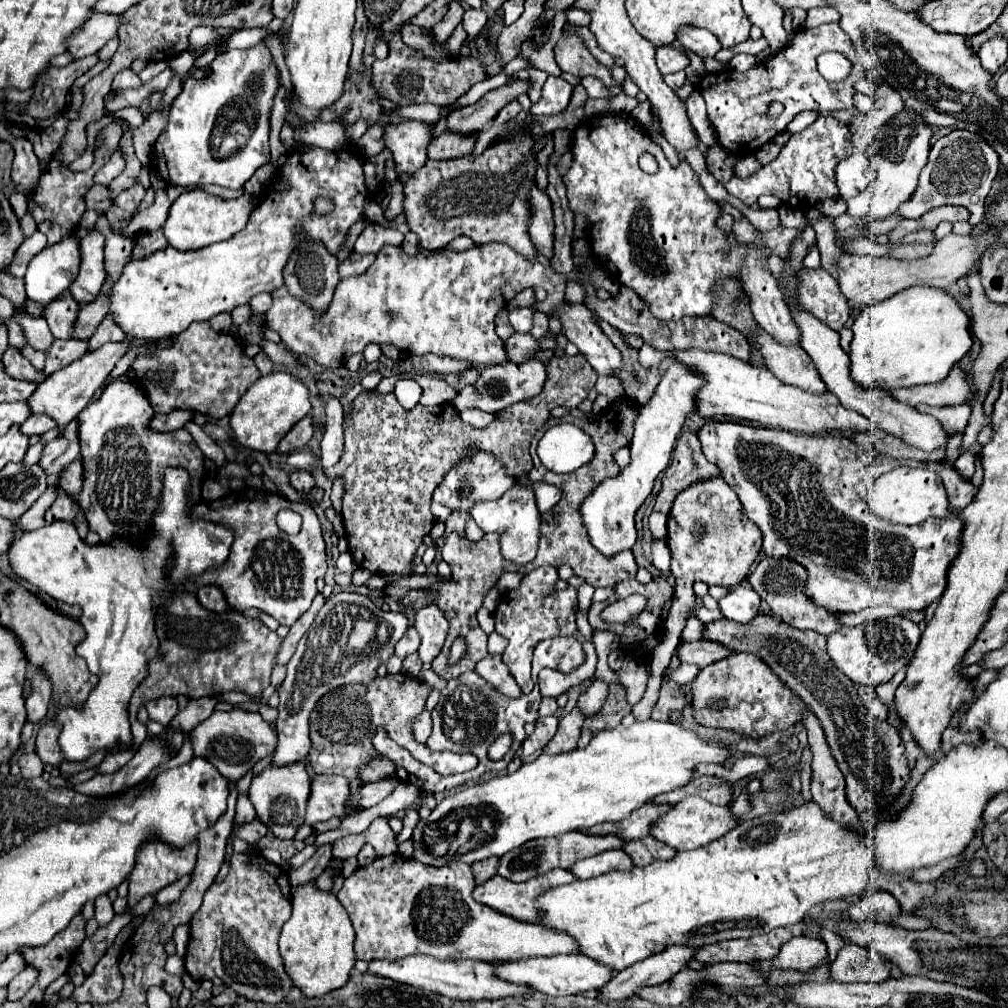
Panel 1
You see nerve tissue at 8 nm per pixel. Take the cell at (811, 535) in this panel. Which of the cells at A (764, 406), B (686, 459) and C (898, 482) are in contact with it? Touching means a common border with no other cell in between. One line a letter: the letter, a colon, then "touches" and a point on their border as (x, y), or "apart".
A: touches (784, 429)
B: touches (705, 456)
C: touches (911, 524)

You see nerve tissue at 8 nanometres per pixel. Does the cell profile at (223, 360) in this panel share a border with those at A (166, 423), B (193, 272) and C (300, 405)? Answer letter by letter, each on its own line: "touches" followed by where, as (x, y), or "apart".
A: touches (173, 410)
B: touches (190, 324)
C: touches (244, 394)

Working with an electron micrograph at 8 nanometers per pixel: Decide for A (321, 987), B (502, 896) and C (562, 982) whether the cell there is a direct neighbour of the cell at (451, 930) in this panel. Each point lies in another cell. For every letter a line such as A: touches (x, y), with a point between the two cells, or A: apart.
A: touches (351, 923)
B: touches (497, 910)
C: touches (536, 956)

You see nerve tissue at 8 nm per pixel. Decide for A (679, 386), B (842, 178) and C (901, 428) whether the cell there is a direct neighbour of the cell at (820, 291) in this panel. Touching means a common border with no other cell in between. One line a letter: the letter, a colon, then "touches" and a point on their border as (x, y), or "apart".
A: apart
B: apart
C: touches (815, 317)

